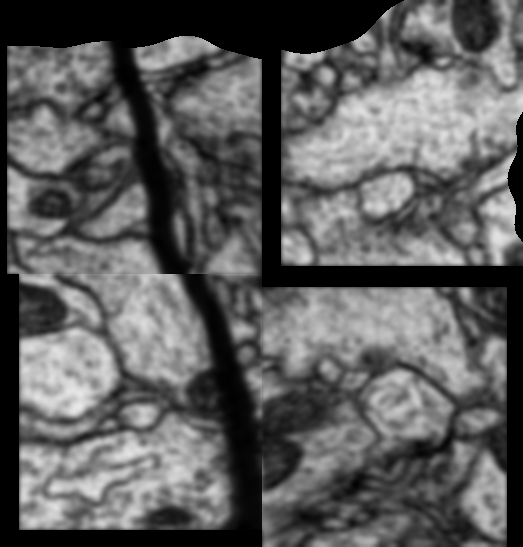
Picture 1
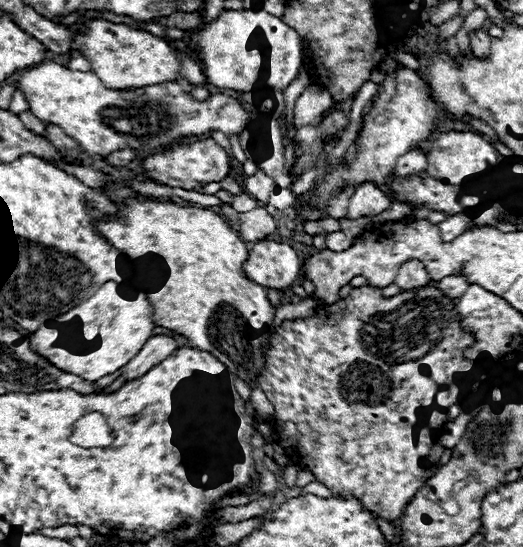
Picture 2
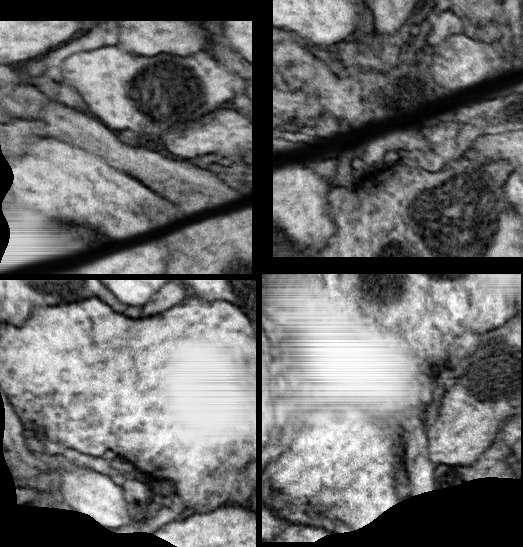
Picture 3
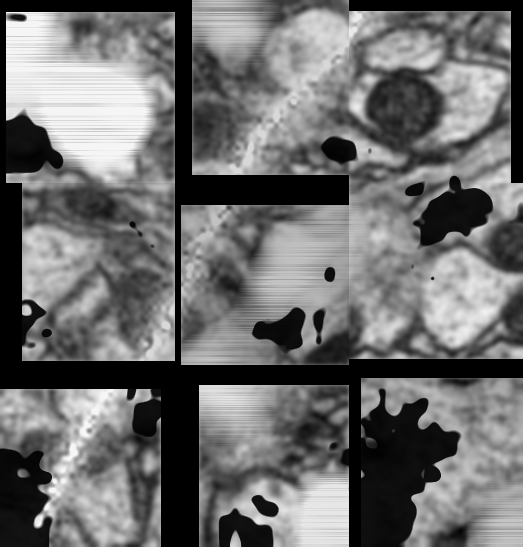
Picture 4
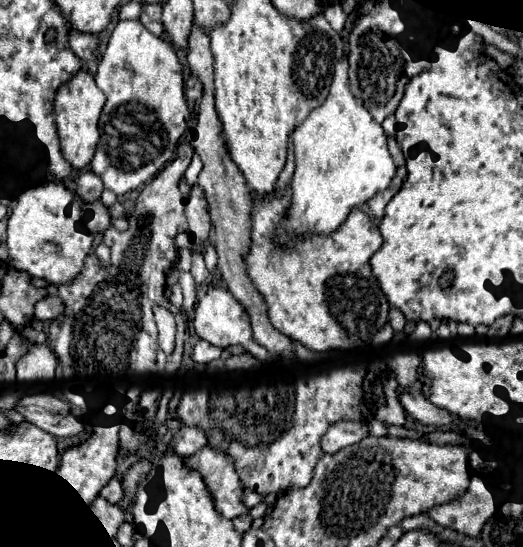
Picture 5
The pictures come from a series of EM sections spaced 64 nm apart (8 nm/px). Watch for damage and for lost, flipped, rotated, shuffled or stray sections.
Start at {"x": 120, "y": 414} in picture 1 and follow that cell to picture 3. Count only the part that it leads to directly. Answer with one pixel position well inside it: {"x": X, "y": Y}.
{"x": 170, "y": 295}

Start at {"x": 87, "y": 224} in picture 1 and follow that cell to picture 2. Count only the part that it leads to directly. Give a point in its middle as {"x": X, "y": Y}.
{"x": 193, "y": 166}

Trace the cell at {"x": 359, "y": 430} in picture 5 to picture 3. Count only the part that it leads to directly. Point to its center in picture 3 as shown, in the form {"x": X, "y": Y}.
{"x": 462, "y": 347}

